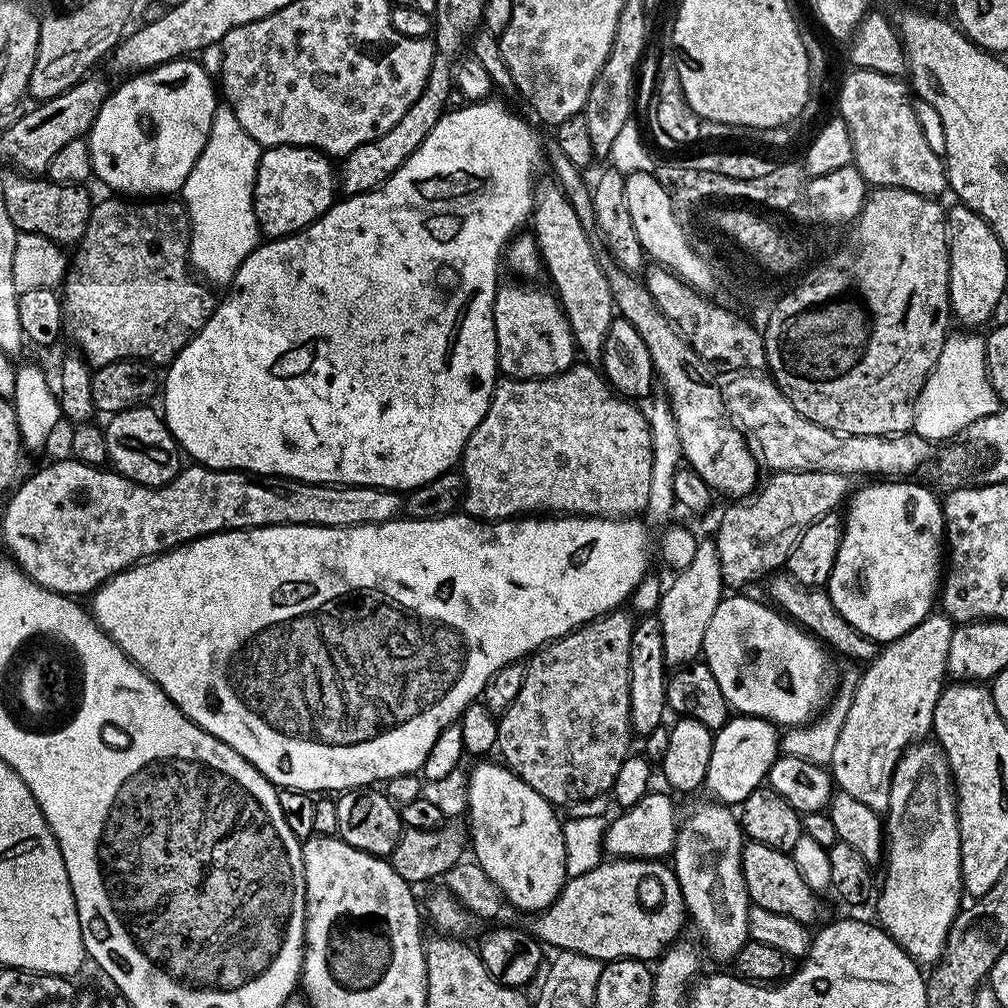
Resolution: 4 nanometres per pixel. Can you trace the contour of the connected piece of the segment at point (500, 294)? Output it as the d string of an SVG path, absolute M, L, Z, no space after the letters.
M531 283L504 284L496 290L492 317L496 335L496 363L505 377L534 380L537 376L556 376L578 360L578 349L560 301L551 291L531 288Z

